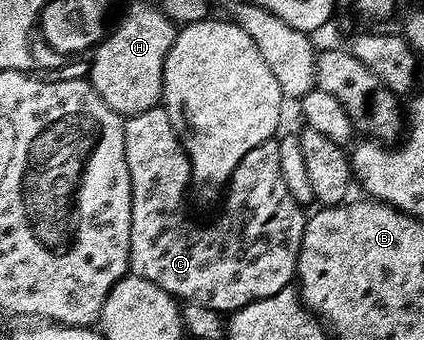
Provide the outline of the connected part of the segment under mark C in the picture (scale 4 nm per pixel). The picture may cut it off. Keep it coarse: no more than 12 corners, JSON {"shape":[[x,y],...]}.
{"shape":[[128,115],[132,274],[232,312],[294,281],[307,217],[279,141],[181,234],[183,151]]}

